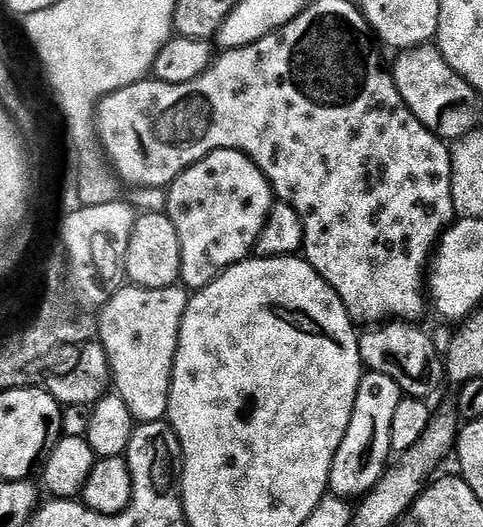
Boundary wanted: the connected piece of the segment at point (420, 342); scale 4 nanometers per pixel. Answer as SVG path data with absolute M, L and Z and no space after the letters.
M384 322L372 326L369 332L361 331L360 357L365 369L398 382L401 393L408 398L428 398L442 380L442 356L436 353L436 344L412 322Z

